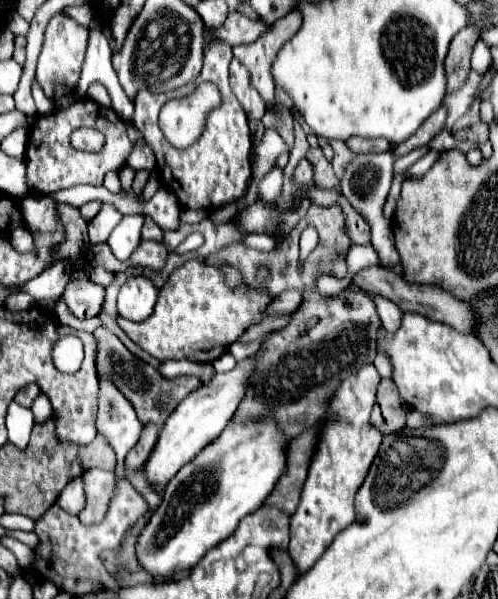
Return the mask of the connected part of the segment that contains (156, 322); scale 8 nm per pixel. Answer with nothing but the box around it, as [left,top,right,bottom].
[118,261,272,363]

